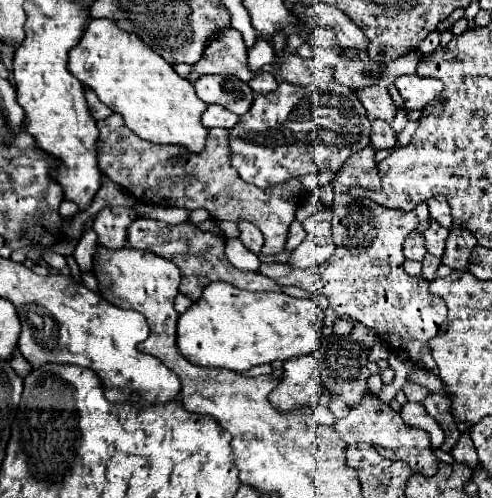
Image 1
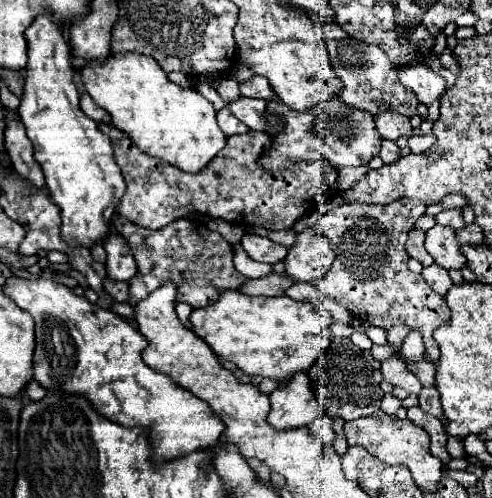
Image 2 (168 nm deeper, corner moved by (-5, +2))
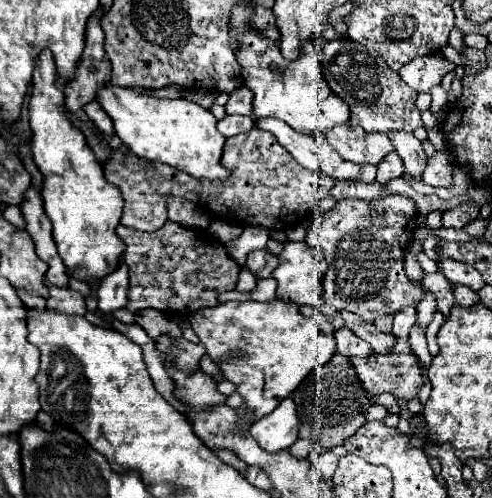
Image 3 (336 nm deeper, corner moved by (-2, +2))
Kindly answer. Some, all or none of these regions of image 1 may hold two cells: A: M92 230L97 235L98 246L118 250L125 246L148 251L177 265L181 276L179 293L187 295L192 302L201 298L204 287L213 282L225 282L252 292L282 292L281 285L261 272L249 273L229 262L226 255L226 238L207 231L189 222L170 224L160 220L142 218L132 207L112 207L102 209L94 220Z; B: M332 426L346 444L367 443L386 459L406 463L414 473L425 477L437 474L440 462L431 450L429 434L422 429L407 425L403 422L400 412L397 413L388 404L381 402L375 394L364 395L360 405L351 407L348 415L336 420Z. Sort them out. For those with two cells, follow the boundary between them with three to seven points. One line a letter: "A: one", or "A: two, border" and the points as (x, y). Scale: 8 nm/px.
A: two, border (139, 217), (135, 218), (125, 230), (124, 239), (127, 245)
B: one

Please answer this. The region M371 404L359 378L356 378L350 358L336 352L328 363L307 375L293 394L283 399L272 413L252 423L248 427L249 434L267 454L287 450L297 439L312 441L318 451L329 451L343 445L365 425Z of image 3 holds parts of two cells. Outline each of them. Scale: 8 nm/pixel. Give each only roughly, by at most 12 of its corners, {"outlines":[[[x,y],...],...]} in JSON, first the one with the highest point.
{"outlines":[[[338,352],[290,399],[297,439],[332,450],[372,404]],[[288,396],[252,423],[249,434],[267,454],[295,443],[299,416]]]}

